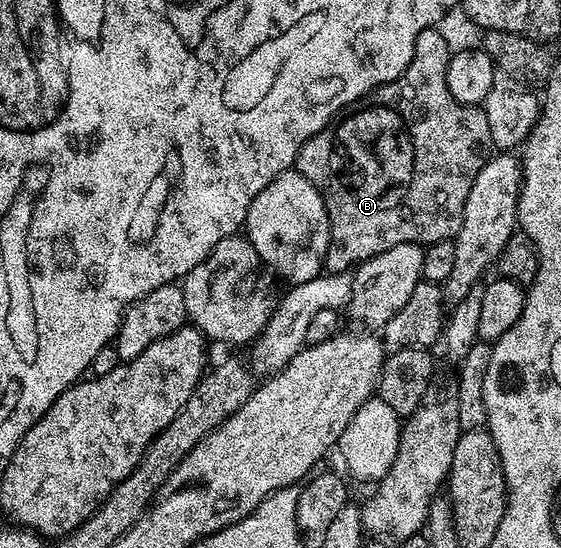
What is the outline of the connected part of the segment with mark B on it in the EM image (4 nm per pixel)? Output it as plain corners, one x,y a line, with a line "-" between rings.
437,27
425,28
416,34
416,46
412,46
412,62
392,82
380,85
374,91
369,92
367,96
362,97
357,104
353,105
345,114
339,115
330,121
326,127
321,128
304,146
298,151
296,161
296,170
316,186
316,190
324,198
324,206
328,210
328,222
330,223
330,241
326,251
326,262
324,265
327,273
332,272
350,272
362,261
380,254
384,250
392,250
392,246
401,244
421,244
429,246
438,243
441,240
451,240
458,235
462,225
462,215
464,214
464,202
468,202
468,190
472,190
472,182
476,182
476,174
485,166
495,151
492,142
492,130
488,130
488,118
481,107
473,104
461,104
452,98
448,90
446,75
448,74
448,62
452,55
452,47
446,41
446,36

